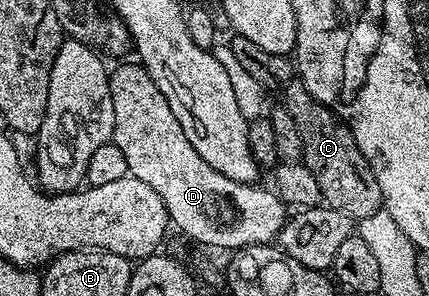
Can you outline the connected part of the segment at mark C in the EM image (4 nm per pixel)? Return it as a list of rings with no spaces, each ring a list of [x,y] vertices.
[[[292,81],[282,88],[281,100],[293,120],[297,123],[297,130],[304,142],[302,163],[317,177],[317,185],[321,187],[323,203],[337,209],[337,213],[345,213],[353,221],[370,217],[383,207],[381,185],[377,185],[377,177],[373,177],[373,169],[369,161],[361,153],[357,141],[353,137],[351,128],[340,119],[334,111],[318,103],[305,85]]]

